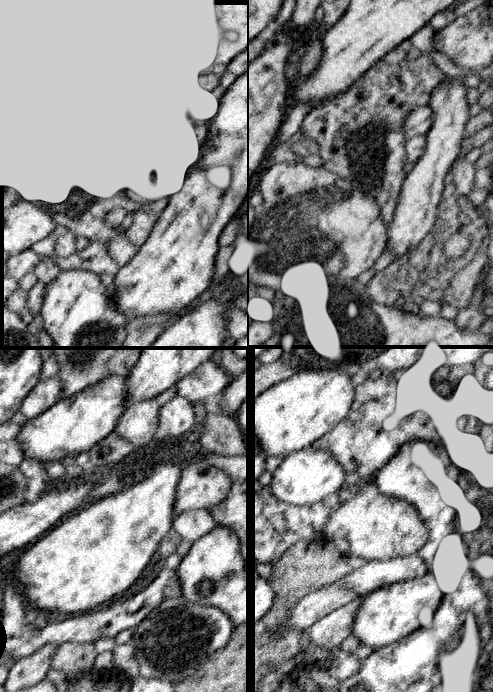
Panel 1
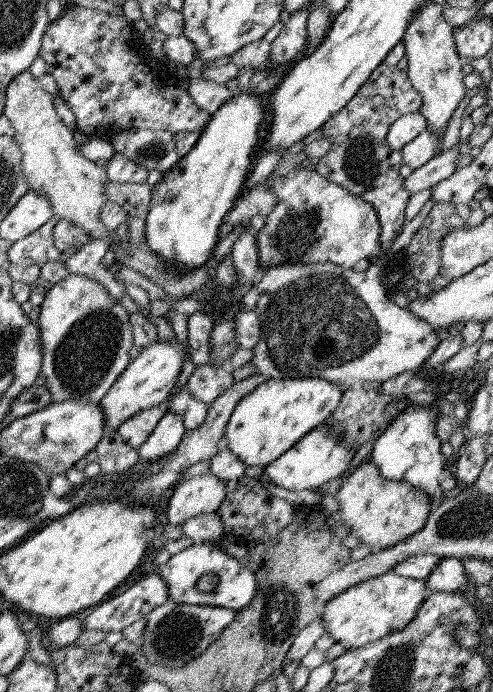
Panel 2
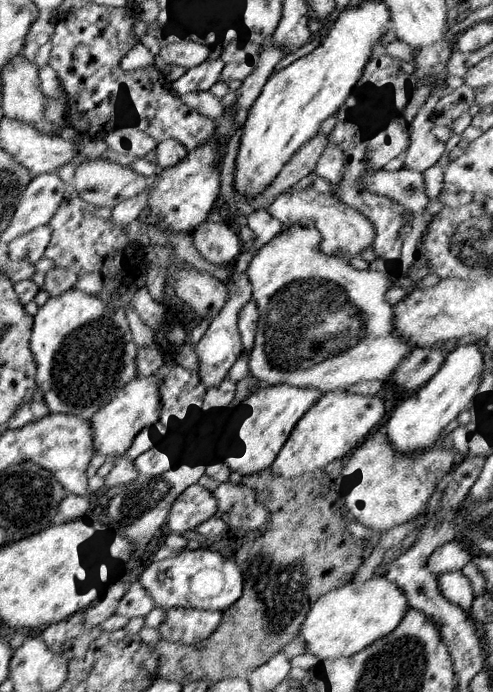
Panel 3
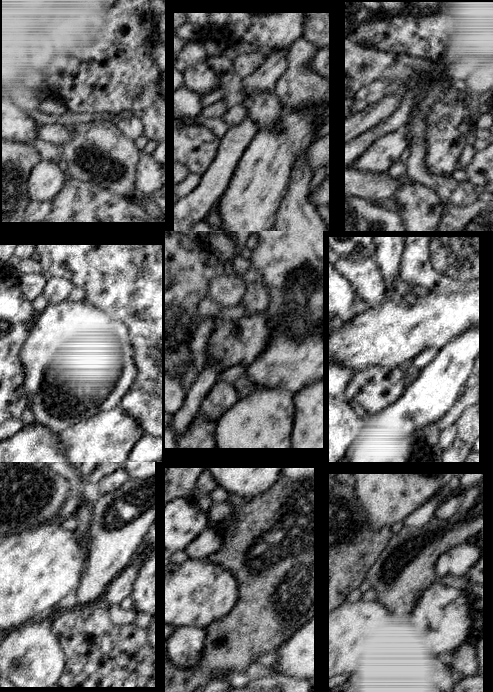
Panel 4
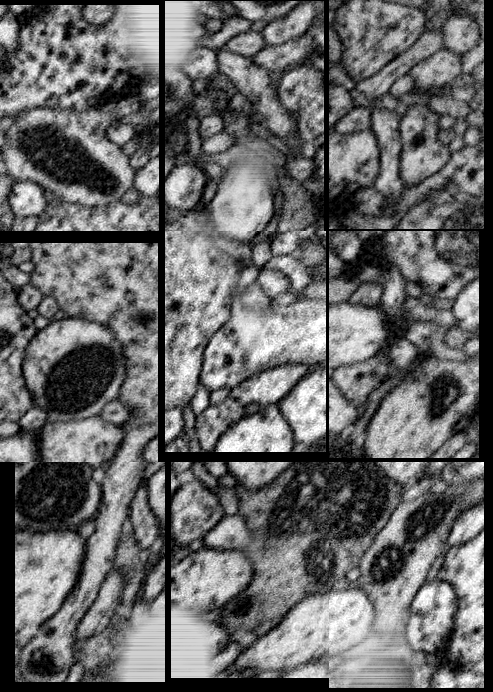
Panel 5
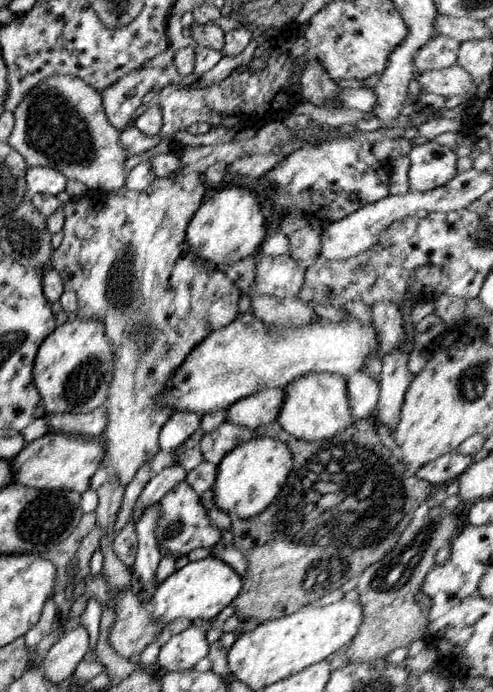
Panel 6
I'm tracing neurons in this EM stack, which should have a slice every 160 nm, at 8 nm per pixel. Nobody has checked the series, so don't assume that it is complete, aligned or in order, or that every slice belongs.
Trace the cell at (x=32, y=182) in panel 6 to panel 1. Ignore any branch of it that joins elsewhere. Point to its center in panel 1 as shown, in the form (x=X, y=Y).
(x=14, y=230)

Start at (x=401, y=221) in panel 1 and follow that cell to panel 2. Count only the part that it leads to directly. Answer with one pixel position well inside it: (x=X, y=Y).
(x=435, y=71)

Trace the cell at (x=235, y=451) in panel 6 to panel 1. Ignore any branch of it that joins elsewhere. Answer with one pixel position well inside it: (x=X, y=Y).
(x=293, y=415)

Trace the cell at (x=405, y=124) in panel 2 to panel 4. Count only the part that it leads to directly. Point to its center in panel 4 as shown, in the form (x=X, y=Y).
(x=383, y=152)

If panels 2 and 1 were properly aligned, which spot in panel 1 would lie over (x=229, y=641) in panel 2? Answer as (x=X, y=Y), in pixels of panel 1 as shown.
(x=228, y=644)

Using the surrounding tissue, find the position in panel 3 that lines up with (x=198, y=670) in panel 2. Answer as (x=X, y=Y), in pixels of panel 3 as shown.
(x=196, y=662)

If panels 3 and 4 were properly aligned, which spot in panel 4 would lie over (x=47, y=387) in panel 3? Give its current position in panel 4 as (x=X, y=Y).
(x=37, y=391)

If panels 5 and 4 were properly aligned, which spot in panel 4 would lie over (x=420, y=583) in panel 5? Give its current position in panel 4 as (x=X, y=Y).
(x=422, y=596)

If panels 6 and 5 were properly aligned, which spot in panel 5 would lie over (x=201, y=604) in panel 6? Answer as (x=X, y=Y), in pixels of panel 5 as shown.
(x=212, y=598)

